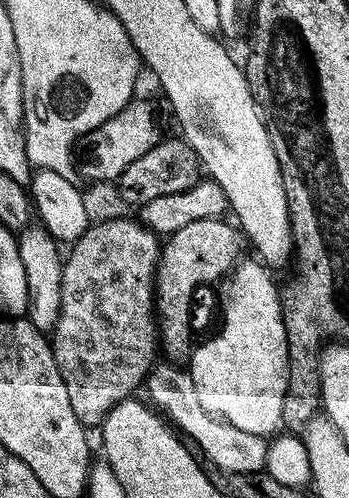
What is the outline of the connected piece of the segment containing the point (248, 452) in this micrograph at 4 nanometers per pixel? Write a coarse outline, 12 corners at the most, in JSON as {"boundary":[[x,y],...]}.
{"boundary":[[185,368],[144,382],[165,420],[220,472],[265,470],[267,438],[204,411]]}

